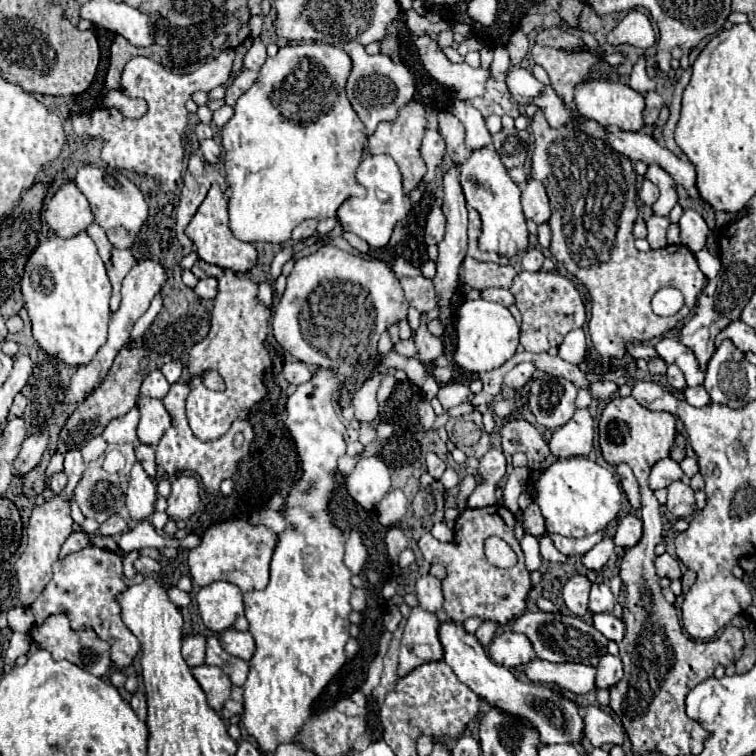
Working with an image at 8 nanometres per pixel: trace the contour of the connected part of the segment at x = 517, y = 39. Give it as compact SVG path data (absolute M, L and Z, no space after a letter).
M517 30L509 38L507 52L509 52L509 58L511 58L513 64L519 64L527 56L527 52L529 52L529 38L527 38L527 34L523 34L523 30Z

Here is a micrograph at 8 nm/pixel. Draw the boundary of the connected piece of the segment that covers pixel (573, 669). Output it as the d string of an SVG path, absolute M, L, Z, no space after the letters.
M535 658L525 664L525 674L531 682L557 684L575 694L587 694L595 688L595 668L583 664L553 664Z

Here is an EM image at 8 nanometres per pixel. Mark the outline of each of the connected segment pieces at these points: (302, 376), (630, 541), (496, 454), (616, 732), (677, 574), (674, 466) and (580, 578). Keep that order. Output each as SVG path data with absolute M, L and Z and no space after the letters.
M285 362L285 366L283 366L283 376L285 376L285 380L289 382L289 384L303 384L303 382L307 382L313 374L311 374L311 370L303 364L303 362Z
M627 514L619 520L617 532L613 536L613 542L621 548L631 548L641 540L641 520L635 514Z
M491 448L483 458L481 458L481 476L489 482L489 484L497 484L503 476L505 476L505 470L507 470L507 460L505 460L505 454L497 448Z
M589 706L585 710L585 738L603 750L611 750L615 744L623 744L623 728L613 720L611 714L599 706Z
M667 552L655 558L655 568L659 576L667 576L669 580L677 580L681 578L681 570L679 570L679 562L675 558L671 558Z
M663 458L653 466L651 476L649 476L649 486L653 490L667 488L671 482L681 480L681 478L683 478L683 470L681 470L679 462L675 462L673 458Z
M573 574L563 586L563 598L567 608L575 616L583 616L587 612L587 600L591 590L591 578L585 574Z

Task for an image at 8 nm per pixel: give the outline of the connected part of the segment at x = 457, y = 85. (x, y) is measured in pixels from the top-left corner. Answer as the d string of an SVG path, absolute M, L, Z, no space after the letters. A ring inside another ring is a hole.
M429 34L413 36L419 62L423 68L443 86L451 88L459 100L473 100L483 96L485 82L489 78L489 70L471 68L469 64L455 64L451 62L443 48L433 40Z

